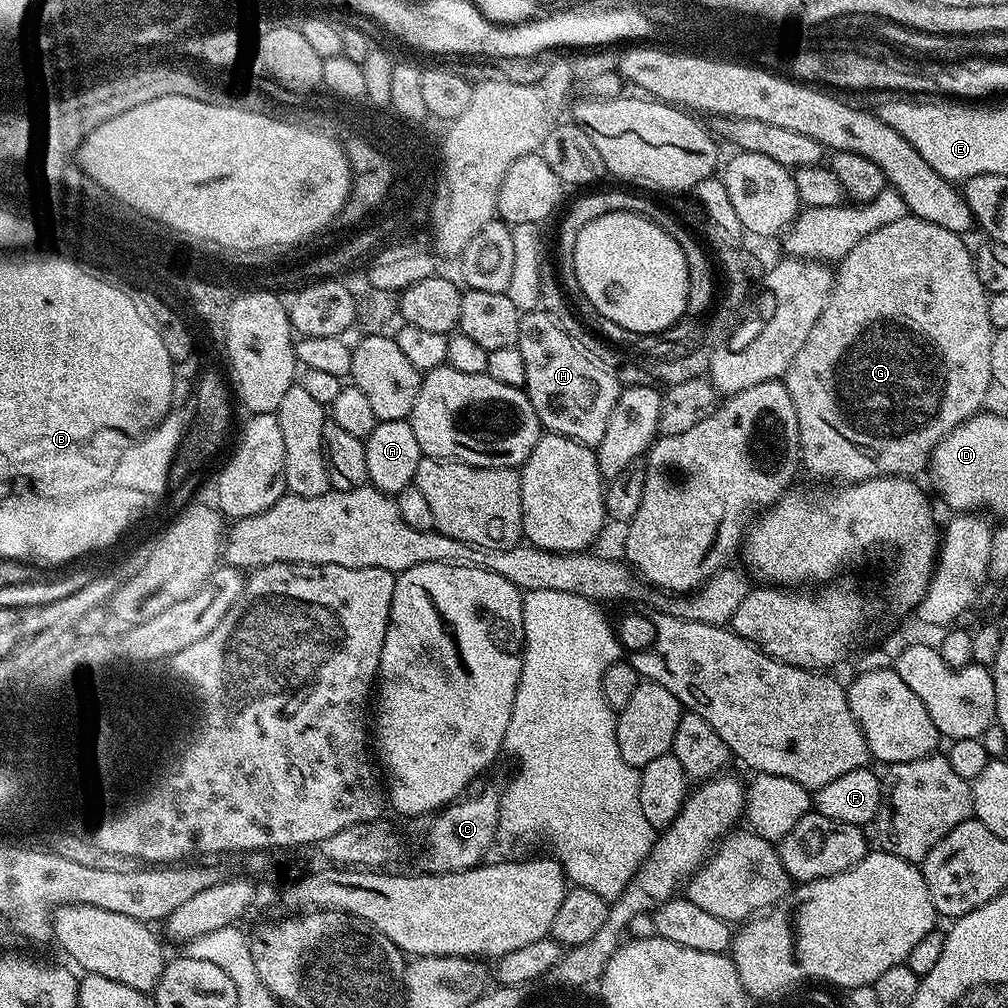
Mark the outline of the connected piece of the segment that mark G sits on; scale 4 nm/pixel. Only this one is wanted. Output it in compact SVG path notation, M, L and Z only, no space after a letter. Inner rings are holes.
M905 214L898 218L896 222L890 222L889 225L882 226L873 233L867 234L844 258L839 261L838 267L834 272L832 281L832 293L826 302L826 306L822 310L822 314L818 318L818 322L814 322L814 330L810 330L810 338L806 338L806 346L802 346L802 350L798 350L798 354L794 354L794 362L790 362L787 372L784 373L782 379L786 390L790 390L790 398L794 402L794 414L798 414L798 434L800 435L800 458L802 461L803 471L809 472L812 476L825 476L828 482L843 482L845 484L856 484L860 480L869 480L870 478L878 478L879 476L910 476L919 477L919 472L929 467L932 451L938 446L938 442L942 442L945 436L949 436L952 431L962 422L966 422L970 417L975 416L977 412L985 407L984 399L988 396L988 391L993 391L992 371L990 370L990 346L992 345L992 337L994 329L990 322L990 306L988 298L990 293L982 286L982 282L976 273L976 261L974 259L973 249L964 245L965 237L959 232L951 232L942 226L938 226L934 222L926 222L922 218L911 214Z

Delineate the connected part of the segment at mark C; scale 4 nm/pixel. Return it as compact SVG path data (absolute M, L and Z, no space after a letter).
M480 792L477 796L470 796L457 799L435 813L426 835L428 845L424 848L425 873L461 872L477 867L485 859L483 856L487 854L488 847L498 840L500 796L492 792Z

